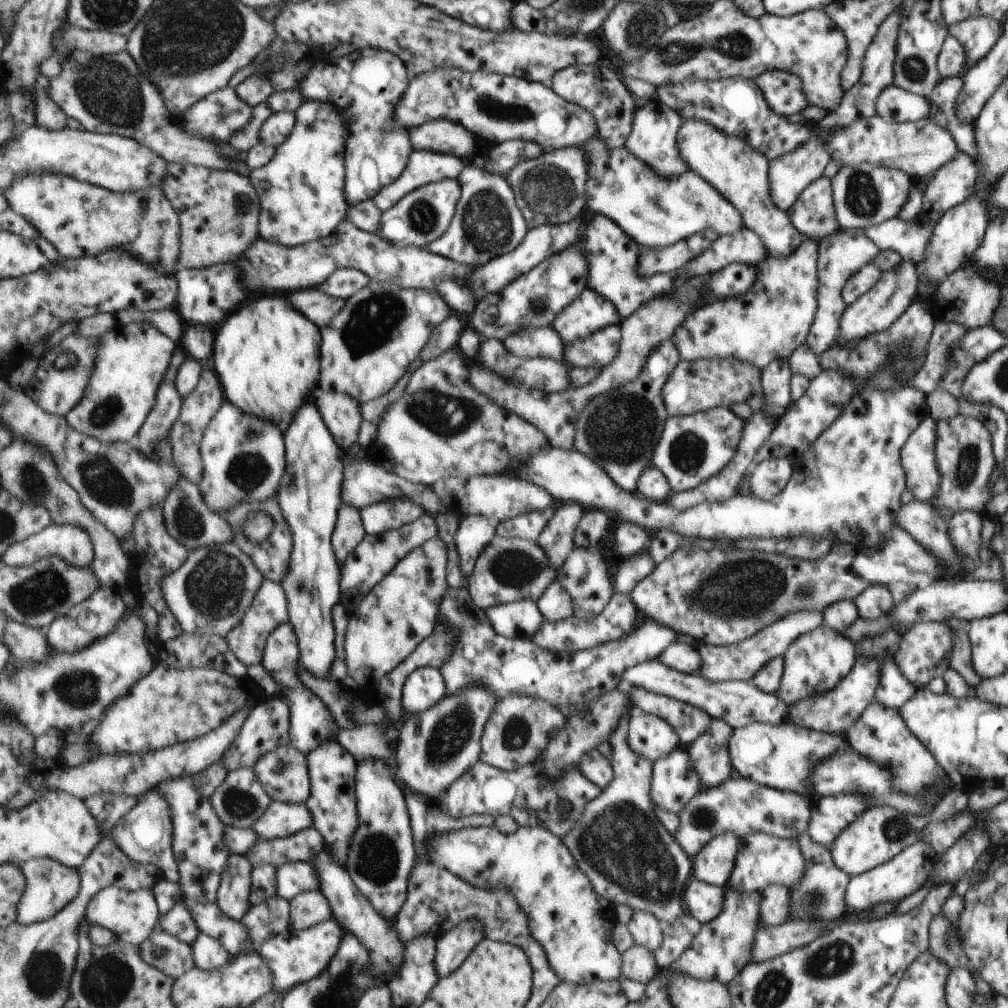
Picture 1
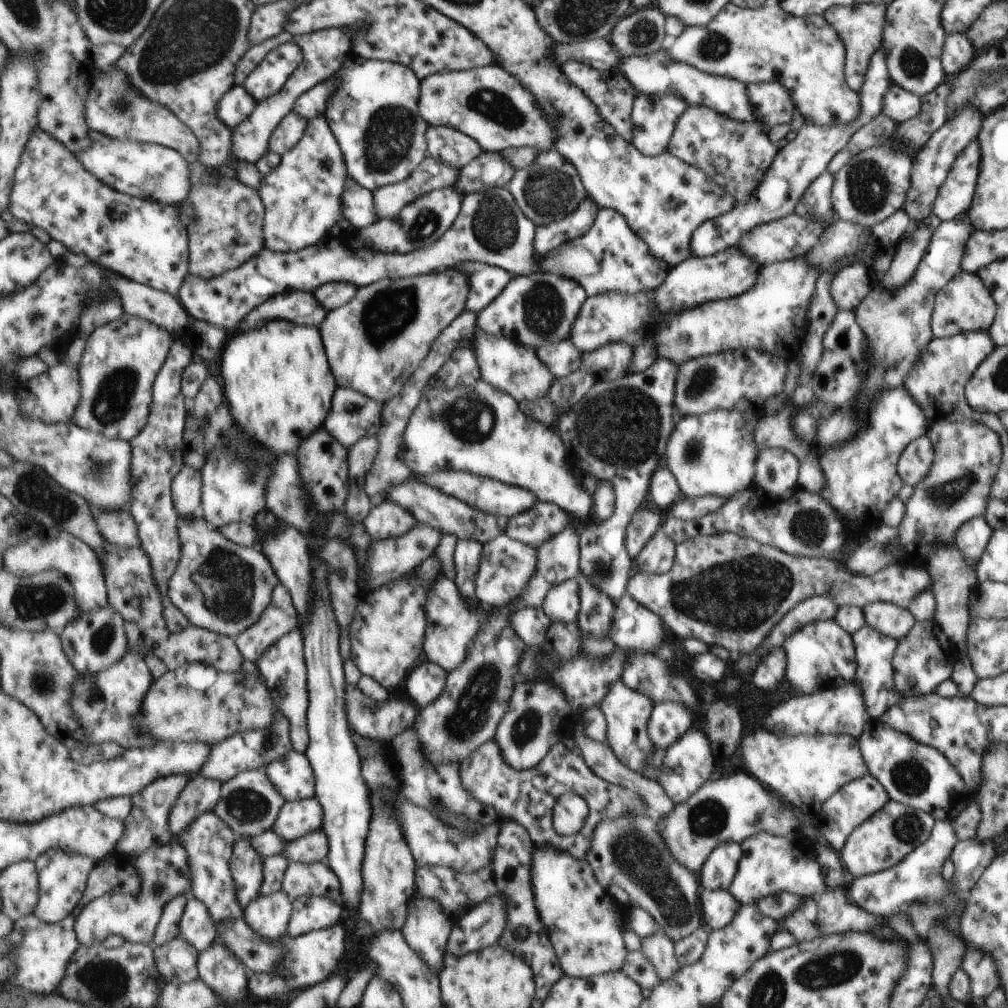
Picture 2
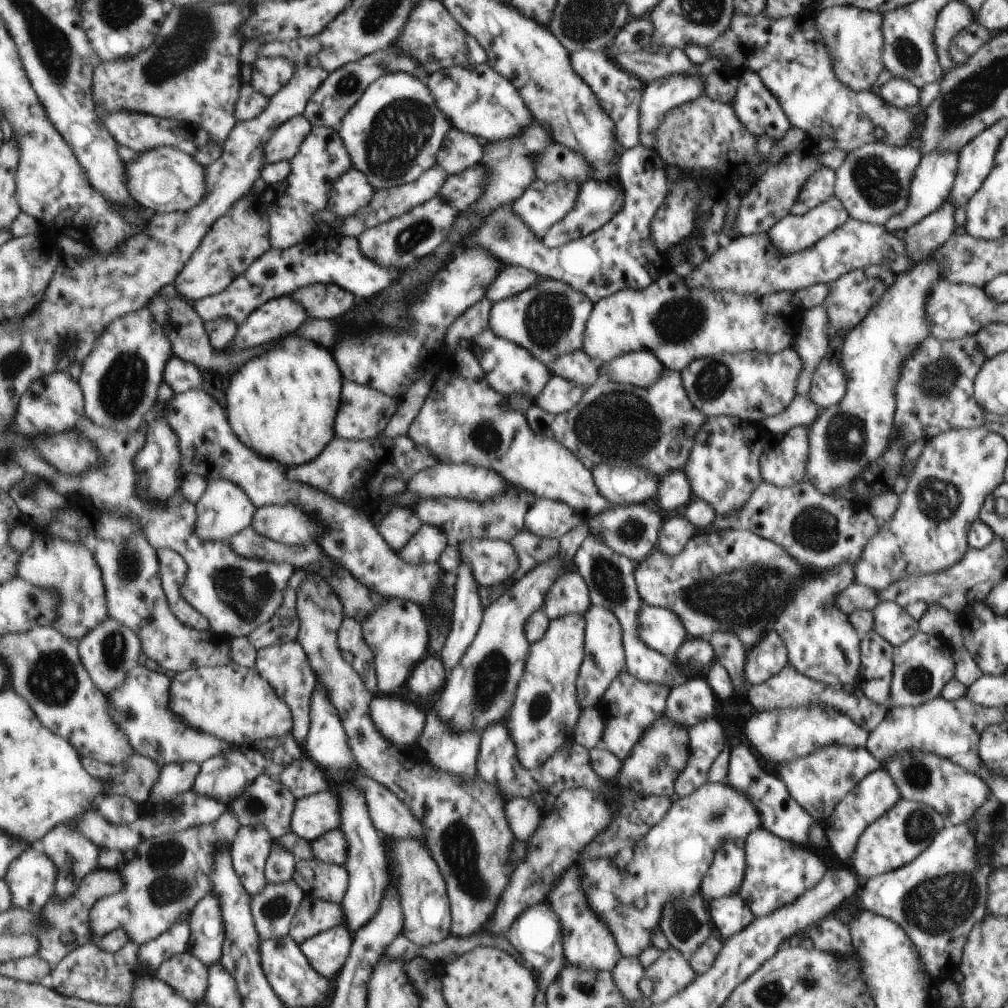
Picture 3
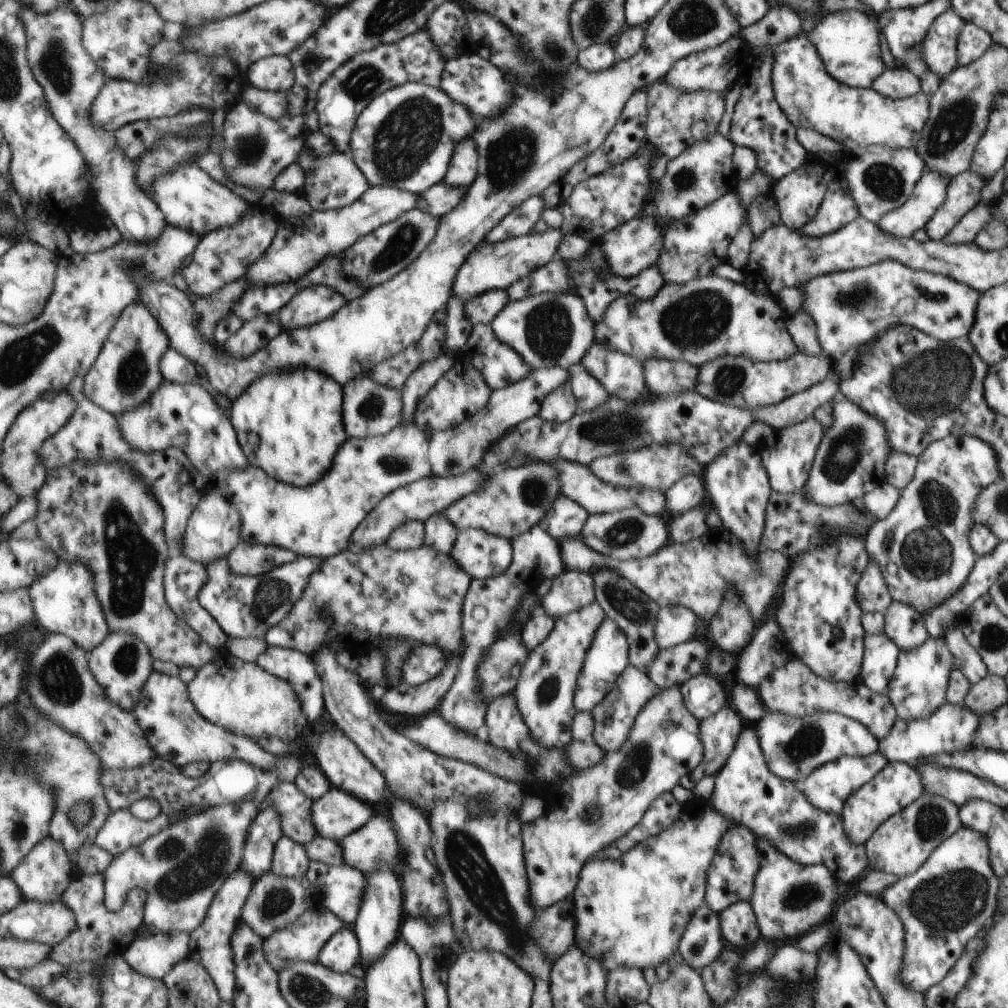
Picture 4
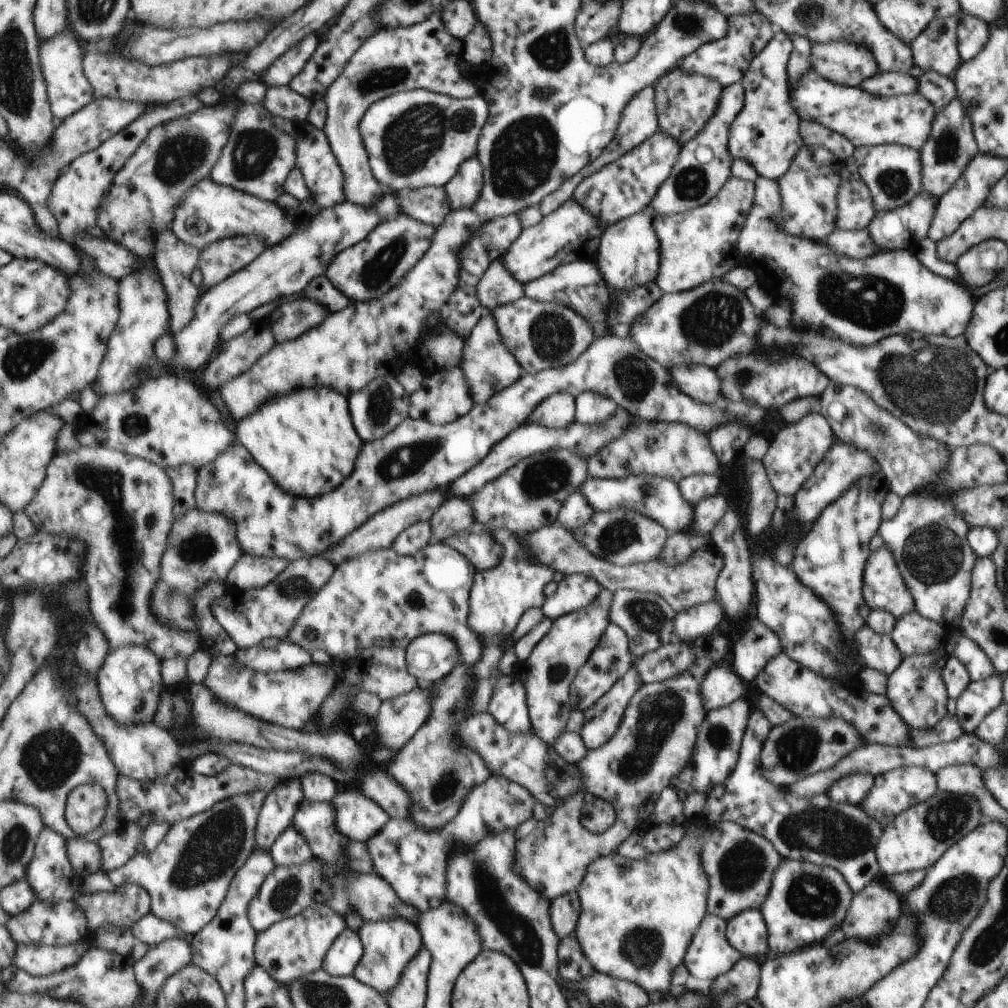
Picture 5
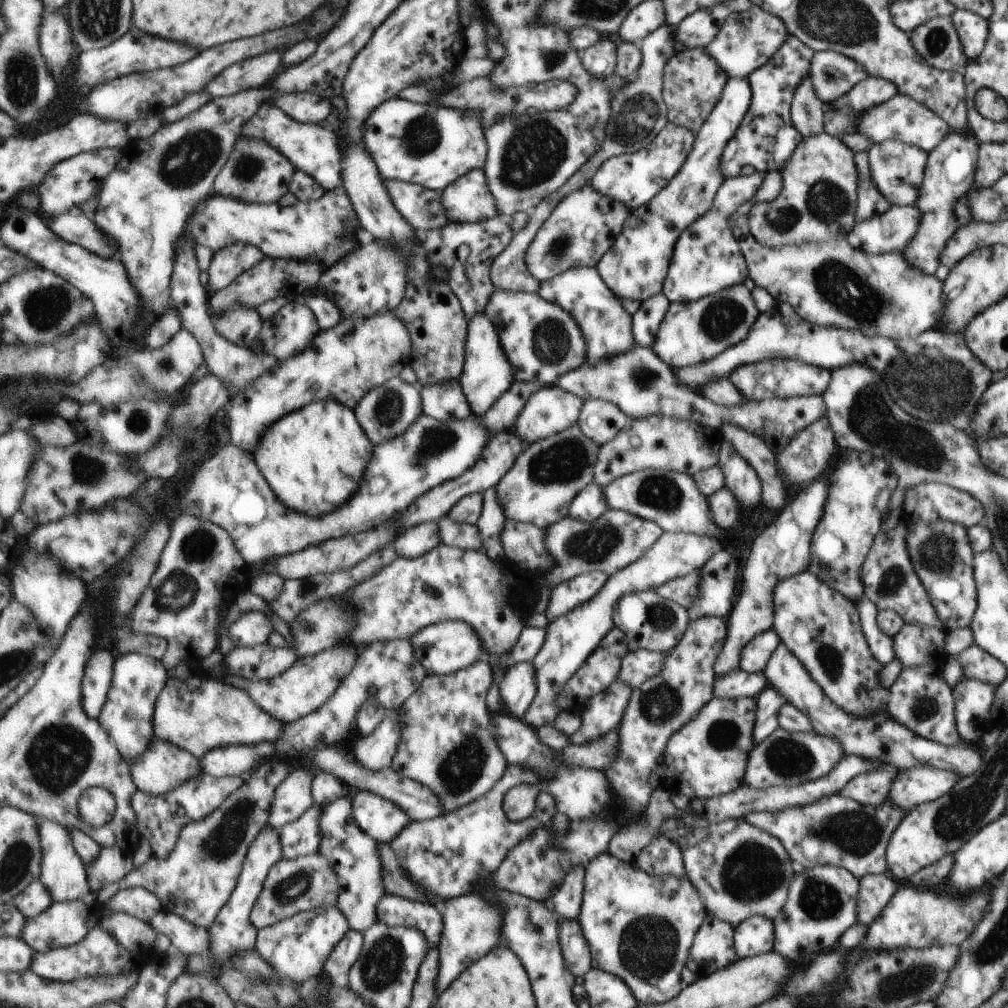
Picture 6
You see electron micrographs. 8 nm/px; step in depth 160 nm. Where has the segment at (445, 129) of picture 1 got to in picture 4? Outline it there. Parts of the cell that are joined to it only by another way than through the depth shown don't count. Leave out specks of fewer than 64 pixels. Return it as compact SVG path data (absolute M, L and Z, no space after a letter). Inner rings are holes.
M470 136L461 141L455 149L454 160L444 182L451 187L469 190L477 180L480 167L480 154L477 143Z

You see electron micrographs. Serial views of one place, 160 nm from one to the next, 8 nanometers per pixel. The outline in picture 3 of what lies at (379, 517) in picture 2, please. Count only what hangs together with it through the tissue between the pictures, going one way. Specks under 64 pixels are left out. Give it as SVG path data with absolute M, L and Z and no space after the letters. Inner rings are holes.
M397 507L382 519L378 526L383 538L397 551L407 546L414 534L422 528L422 518L407 507Z

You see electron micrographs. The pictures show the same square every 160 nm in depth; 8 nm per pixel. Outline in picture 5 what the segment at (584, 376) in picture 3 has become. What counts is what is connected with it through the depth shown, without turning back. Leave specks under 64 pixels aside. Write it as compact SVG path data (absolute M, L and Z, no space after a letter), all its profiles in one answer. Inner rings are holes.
M585 391L574 397L574 423L594 425L605 422L615 417L619 410L618 403L594 392Z

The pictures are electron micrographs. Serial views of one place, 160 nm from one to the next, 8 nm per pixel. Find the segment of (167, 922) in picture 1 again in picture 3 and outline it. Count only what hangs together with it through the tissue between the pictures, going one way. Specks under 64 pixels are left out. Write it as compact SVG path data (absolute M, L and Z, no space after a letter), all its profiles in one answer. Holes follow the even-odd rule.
M206 895L193 909L190 918L192 930L188 951L209 966L219 963L226 941L222 901L218 895Z

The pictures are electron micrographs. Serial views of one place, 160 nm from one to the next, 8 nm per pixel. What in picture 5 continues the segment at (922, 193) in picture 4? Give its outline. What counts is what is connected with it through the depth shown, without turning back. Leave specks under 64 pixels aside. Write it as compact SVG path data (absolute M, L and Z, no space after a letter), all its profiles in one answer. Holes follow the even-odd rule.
M922 191L898 209L877 211L865 229L881 251L908 250L914 252L918 242L927 237L935 212L937 212L937 199Z

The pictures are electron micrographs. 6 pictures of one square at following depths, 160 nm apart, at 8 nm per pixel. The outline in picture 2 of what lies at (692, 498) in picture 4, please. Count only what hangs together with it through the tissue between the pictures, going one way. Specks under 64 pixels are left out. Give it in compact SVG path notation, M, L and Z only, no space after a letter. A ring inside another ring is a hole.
M660 465L654 470L653 477L650 478L647 504L665 511L681 497L680 488L674 476L667 470L667 467Z

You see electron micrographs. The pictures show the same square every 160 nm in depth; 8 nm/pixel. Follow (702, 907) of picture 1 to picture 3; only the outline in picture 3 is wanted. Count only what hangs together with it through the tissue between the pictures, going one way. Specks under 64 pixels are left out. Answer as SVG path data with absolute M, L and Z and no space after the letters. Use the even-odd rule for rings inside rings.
M739 894L718 898L717 901L709 901L708 909L711 911L717 935L722 940L743 930L755 917L749 905Z

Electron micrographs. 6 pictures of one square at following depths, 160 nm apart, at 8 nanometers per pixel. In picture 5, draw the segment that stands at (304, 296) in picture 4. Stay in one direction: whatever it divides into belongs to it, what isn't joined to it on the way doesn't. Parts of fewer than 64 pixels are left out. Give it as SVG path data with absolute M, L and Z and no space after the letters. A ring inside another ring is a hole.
M295 299L278 307L279 318L274 320L273 334L278 343L294 341L309 329L318 327L329 311L311 299Z

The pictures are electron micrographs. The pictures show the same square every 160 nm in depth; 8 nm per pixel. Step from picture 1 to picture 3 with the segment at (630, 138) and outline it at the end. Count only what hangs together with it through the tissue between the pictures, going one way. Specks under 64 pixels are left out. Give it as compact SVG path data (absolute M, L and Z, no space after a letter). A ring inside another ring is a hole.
M673 73L658 78L643 86L639 103L640 133L639 143L652 149L657 142L657 128L663 116L671 109L689 102L703 94L703 86L699 84L697 75Z

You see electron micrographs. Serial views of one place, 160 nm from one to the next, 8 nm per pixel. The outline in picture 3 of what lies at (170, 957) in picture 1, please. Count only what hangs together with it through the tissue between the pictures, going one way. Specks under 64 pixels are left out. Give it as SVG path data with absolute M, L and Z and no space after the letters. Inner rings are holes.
M187 951L166 961L158 970L157 977L183 995L183 998L199 1005L207 994L210 970L199 957Z

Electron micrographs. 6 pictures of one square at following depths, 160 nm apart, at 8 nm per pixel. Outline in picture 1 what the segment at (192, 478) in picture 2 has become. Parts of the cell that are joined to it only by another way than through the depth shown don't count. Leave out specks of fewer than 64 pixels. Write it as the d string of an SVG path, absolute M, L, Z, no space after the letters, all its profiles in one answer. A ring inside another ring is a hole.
M182 476L182 480L170 491L167 499L162 504L163 518L165 518L165 526L167 532L179 540L181 544L190 550L199 548L207 548L207 546L224 545L235 538L235 532L231 528L231 524L221 514L217 514L211 510L206 504L200 486L187 480Z

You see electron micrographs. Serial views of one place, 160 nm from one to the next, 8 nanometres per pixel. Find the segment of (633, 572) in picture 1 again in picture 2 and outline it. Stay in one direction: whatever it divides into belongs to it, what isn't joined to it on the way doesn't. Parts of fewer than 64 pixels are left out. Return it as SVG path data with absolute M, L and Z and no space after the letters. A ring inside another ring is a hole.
M658 530L645 548L633 559L632 572L646 572L647 574L659 574L667 572L673 564L675 543L662 530Z

